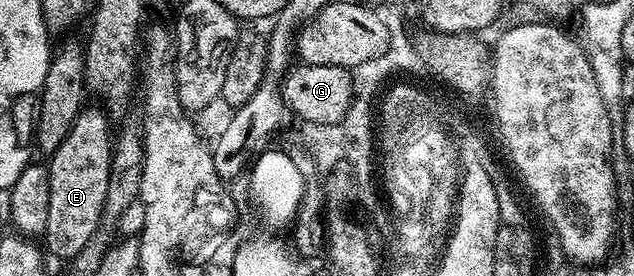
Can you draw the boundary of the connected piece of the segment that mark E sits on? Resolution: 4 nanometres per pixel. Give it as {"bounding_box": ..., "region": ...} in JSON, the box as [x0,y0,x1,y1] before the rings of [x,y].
{"bounding_box":[44,109,112,259],"region":[[[84,109],[76,117],[68,137],[64,137],[64,145],[49,156],[48,170],[50,188],[48,189],[48,225],[44,242],[45,250],[58,259],[73,259],[84,245],[88,245],[88,237],[96,233],[98,222],[104,209],[104,197],[108,193],[108,173],[110,172],[110,153],[112,150],[112,134],[109,120],[99,110]]]}

